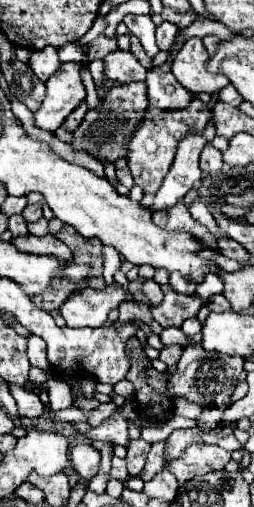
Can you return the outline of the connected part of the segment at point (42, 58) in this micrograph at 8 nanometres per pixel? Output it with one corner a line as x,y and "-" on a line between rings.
45,47
41,51
31,51
27,65
33,69
33,73
39,77
39,81
45,83
49,79
49,75
53,75
61,67
61,61
57,57
55,47

